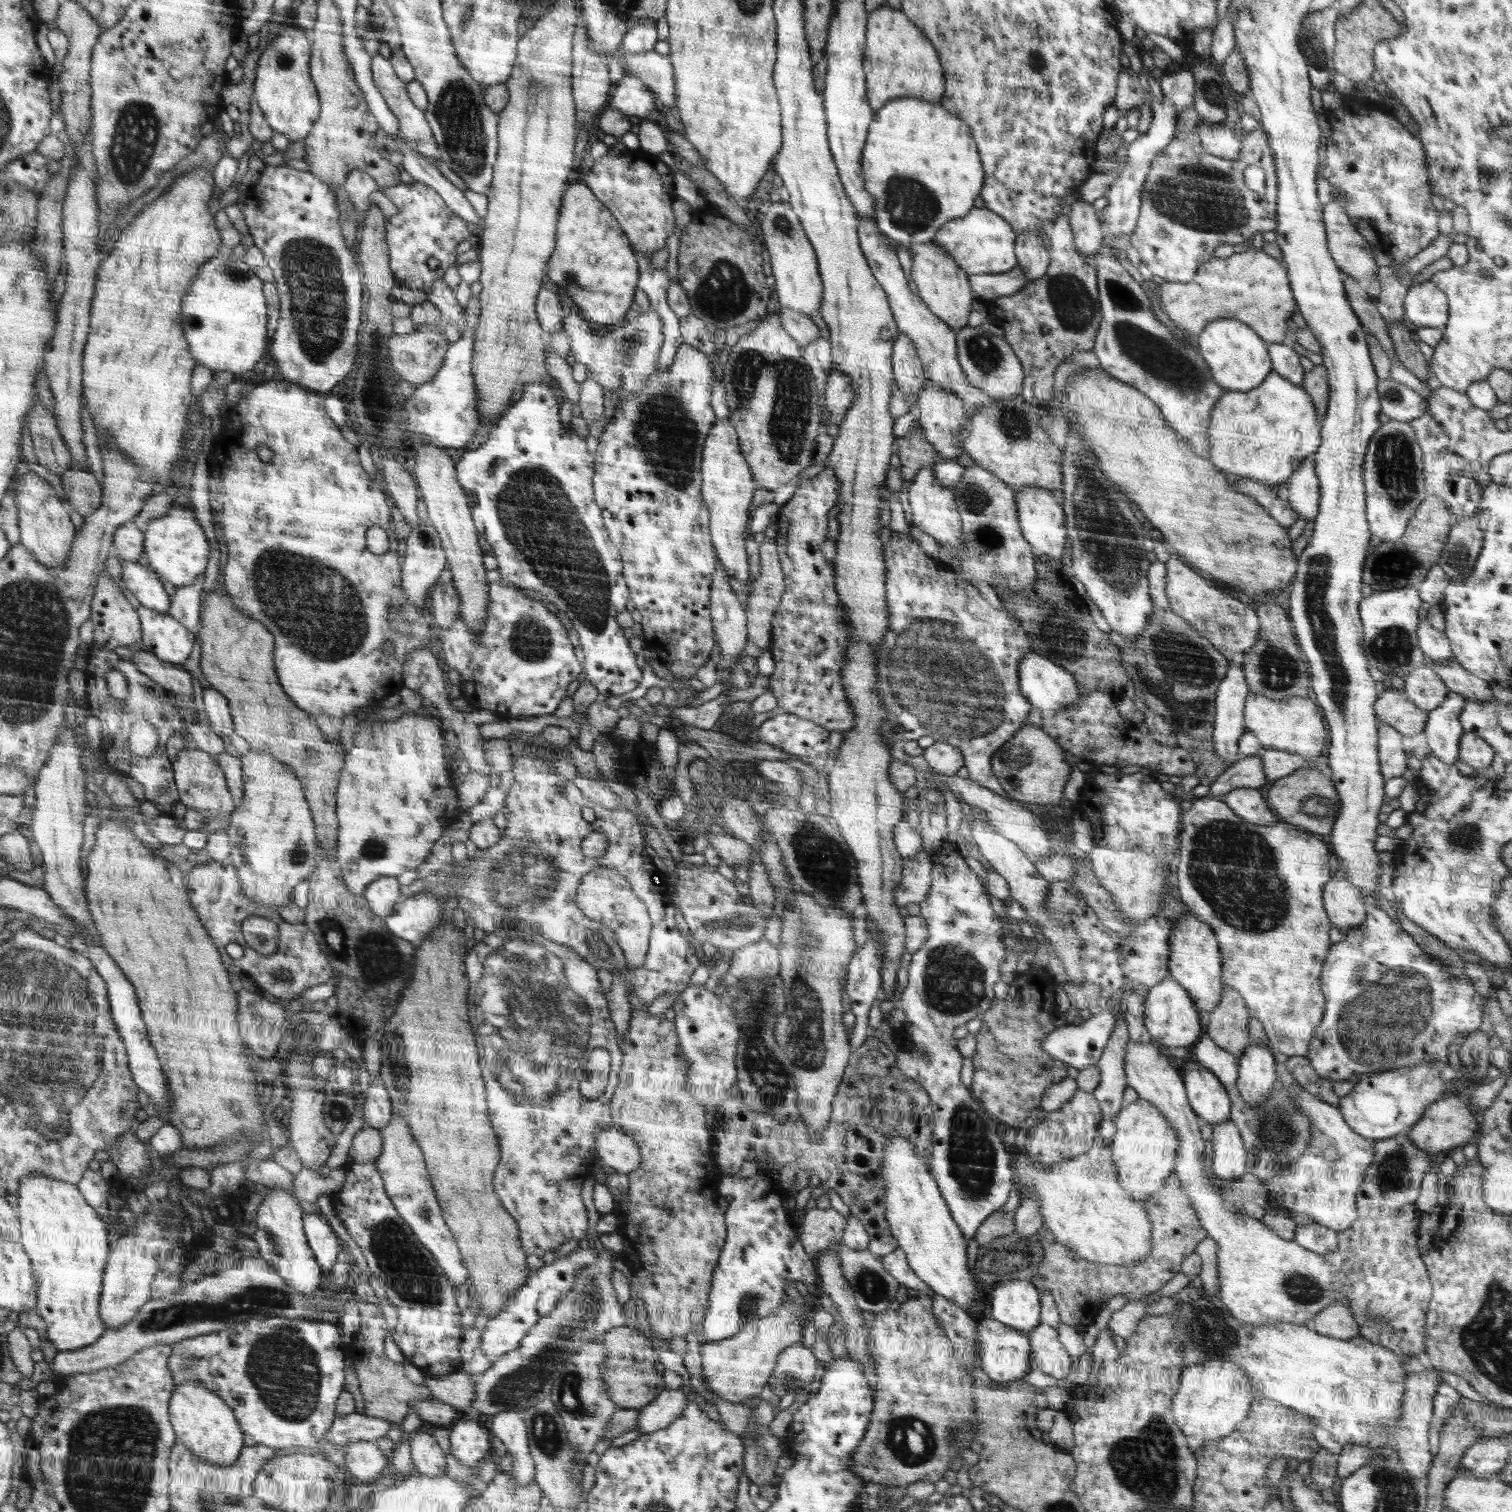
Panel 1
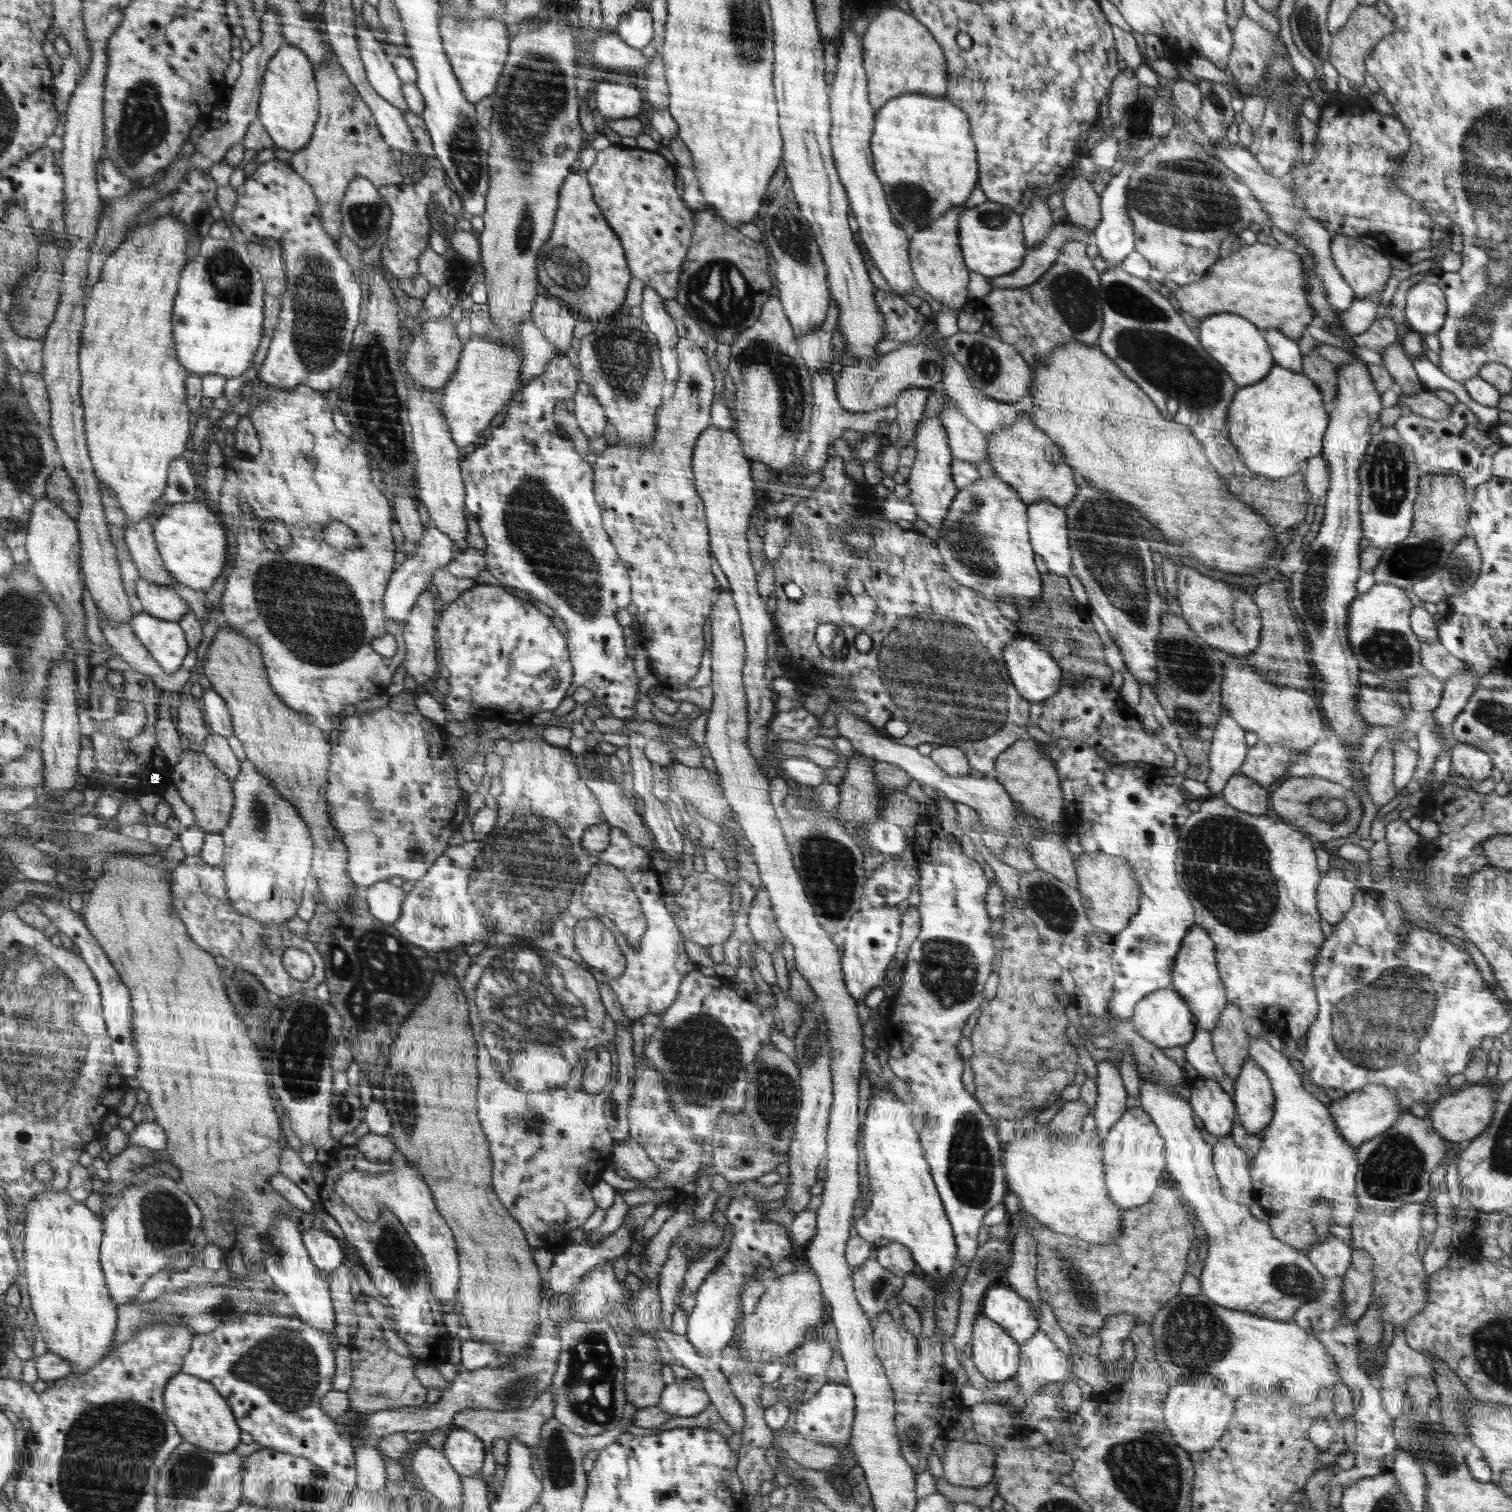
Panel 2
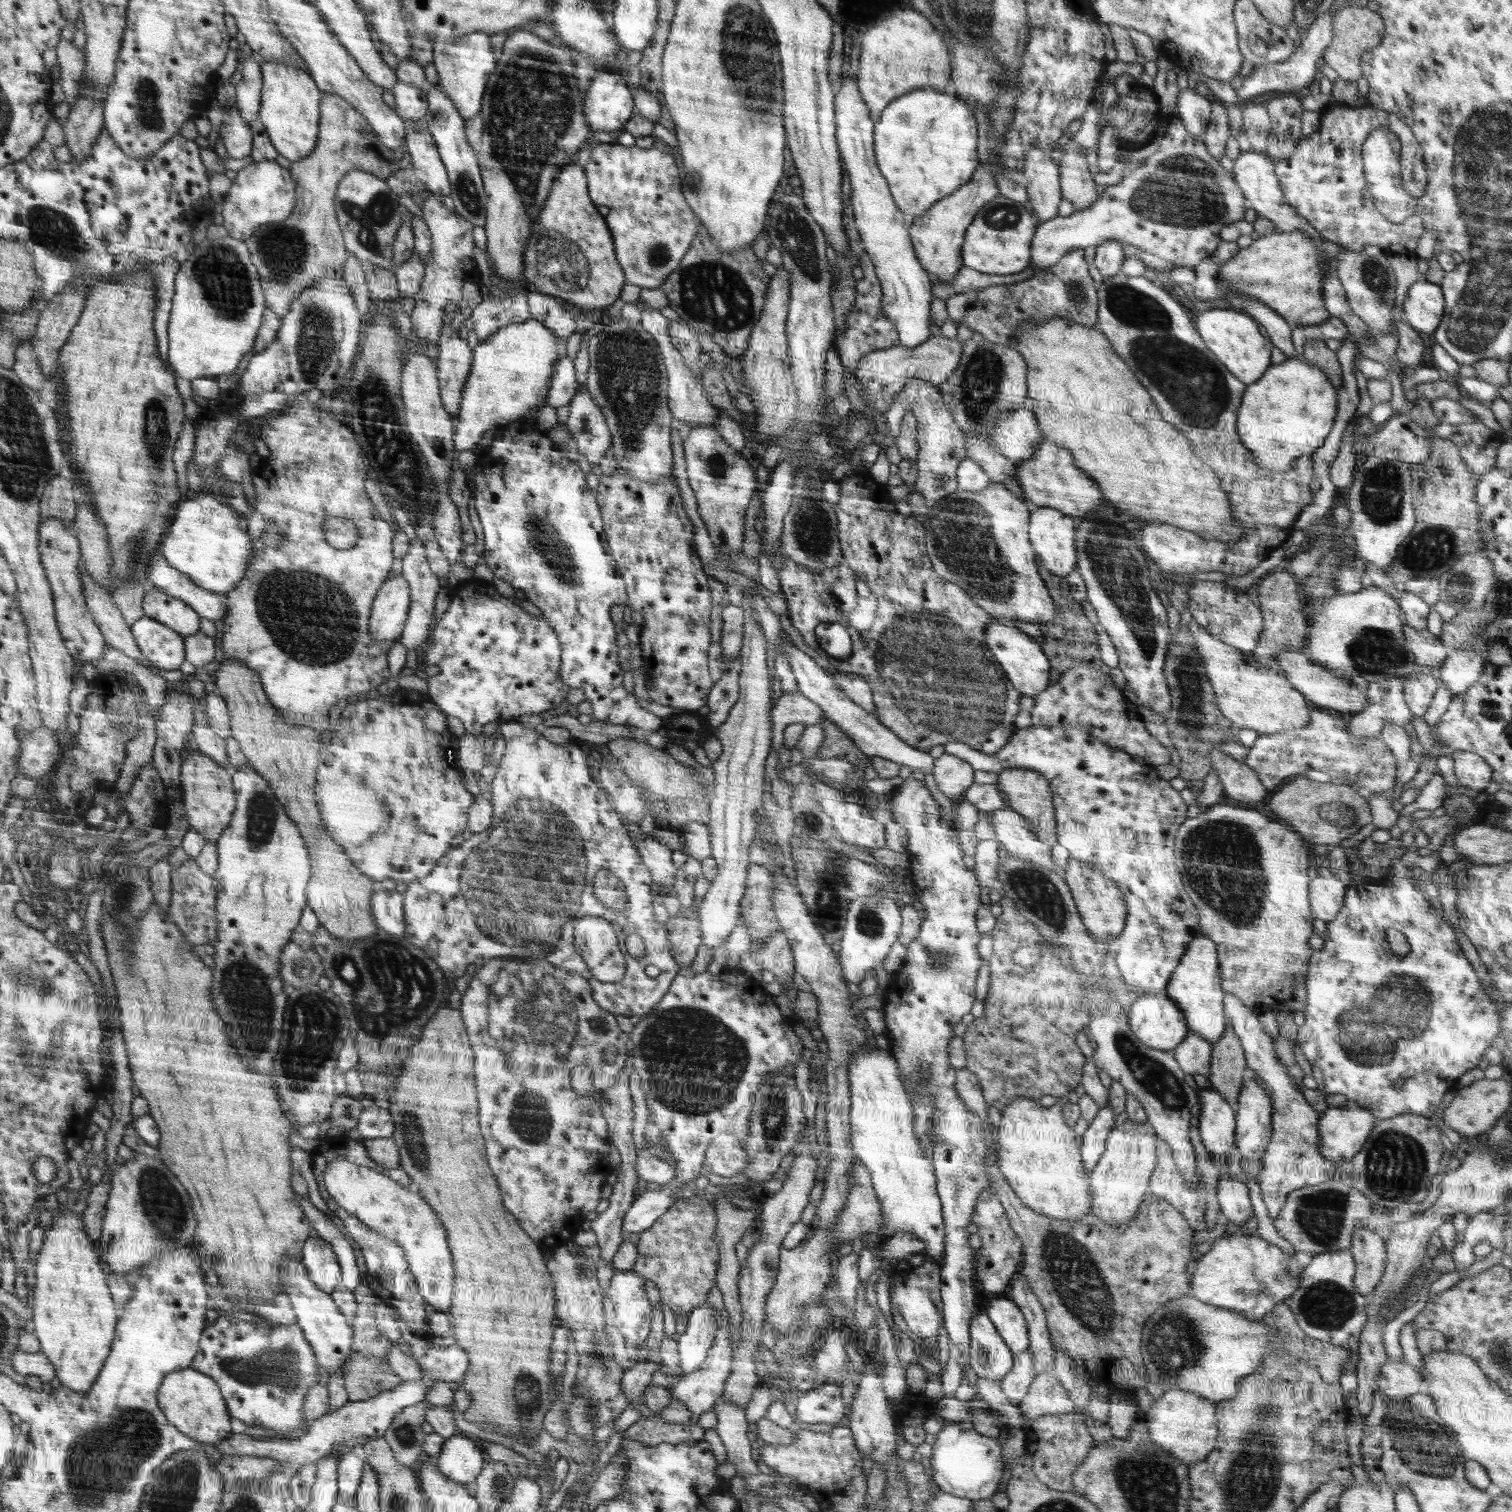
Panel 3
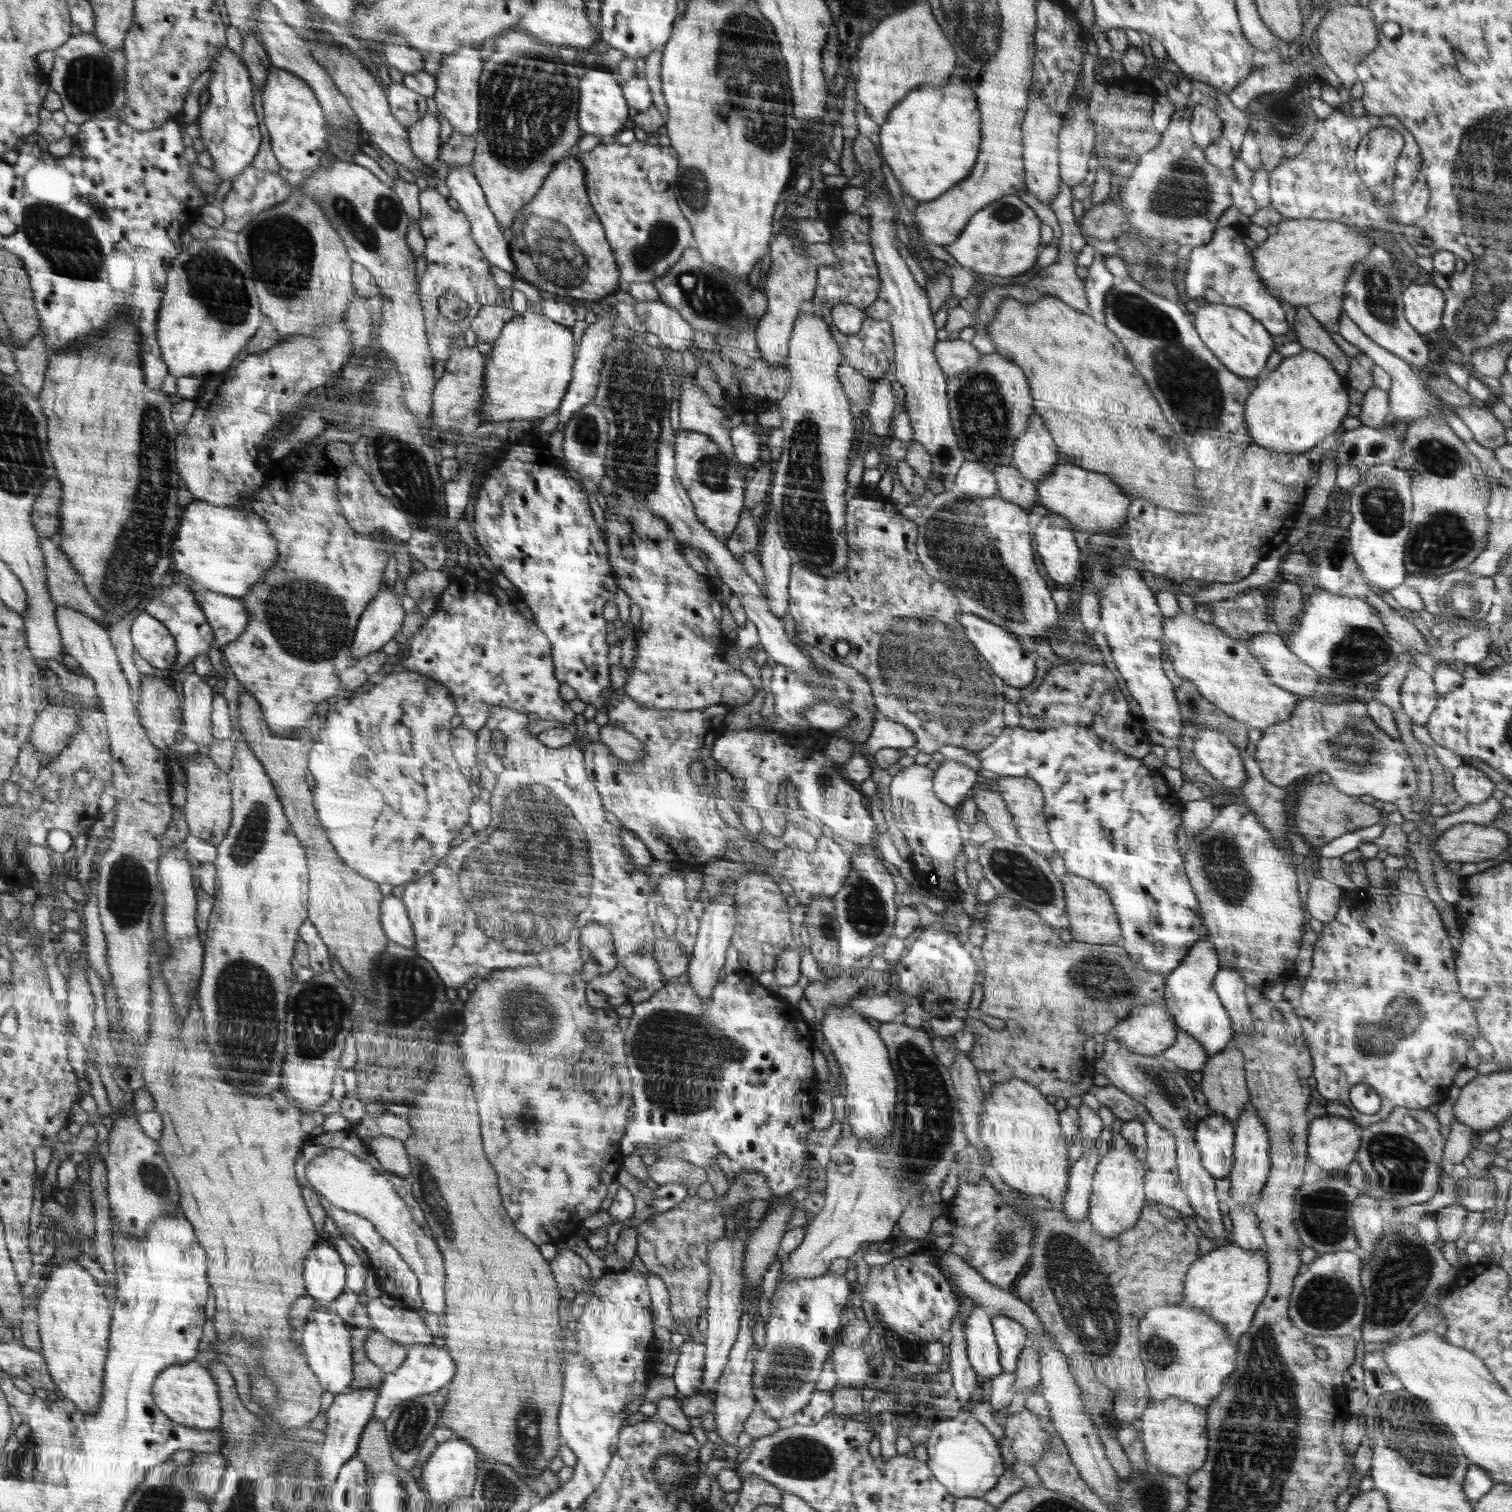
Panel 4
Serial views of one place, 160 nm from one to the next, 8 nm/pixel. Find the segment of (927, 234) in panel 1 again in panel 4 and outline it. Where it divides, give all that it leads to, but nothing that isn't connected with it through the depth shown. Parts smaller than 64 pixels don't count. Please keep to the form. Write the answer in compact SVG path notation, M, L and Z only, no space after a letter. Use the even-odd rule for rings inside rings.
M953 77L944 88L938 86L920 87L912 91L912 96L892 112L892 120L880 127L880 148L886 164L892 168L894 178L898 180L901 190L916 200L931 201L946 194L952 186L964 180L978 156L980 146L980 112L976 106L975 91L961 78Z

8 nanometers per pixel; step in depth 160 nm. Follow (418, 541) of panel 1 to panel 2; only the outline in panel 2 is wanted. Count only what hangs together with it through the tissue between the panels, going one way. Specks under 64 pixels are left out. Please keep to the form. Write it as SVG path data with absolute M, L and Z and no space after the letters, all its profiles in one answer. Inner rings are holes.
M430 525L425 527L422 541L418 550L408 555L406 561L396 568L390 582L387 584L386 594L383 596L384 612L390 620L404 622L411 614L412 608L419 600L419 596L431 587L431 580L435 572L447 565L457 554L456 545L451 537L441 529Z

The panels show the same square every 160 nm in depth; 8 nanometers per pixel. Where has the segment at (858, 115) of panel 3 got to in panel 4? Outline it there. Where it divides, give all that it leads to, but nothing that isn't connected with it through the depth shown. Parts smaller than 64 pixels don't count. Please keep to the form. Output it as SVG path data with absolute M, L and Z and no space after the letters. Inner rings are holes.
M858 134L852 144L852 150L854 153L855 162L857 162L858 170L862 172L869 172L869 179L863 186L867 190L867 203L870 207L872 232L872 245L874 247L874 257L878 268L880 269L881 280L883 280L882 290L880 291L877 302L865 312L865 317L874 317L876 320L884 320L890 323L894 329L894 340L895 340L895 380L900 382L904 392L906 392L905 408L910 418L910 425L912 425L913 438L916 439L922 446L930 453L933 473L931 479L927 482L927 491L931 491L934 496L942 492L950 491L955 485L955 478L959 472L959 468L966 462L966 457L963 454L963 449L959 447L958 437L956 436L954 426L951 424L950 416L950 401L947 397L947 384L949 382L947 373L945 373L938 363L938 358L935 356L935 348L938 346L939 340L936 338L935 323L933 320L932 312L930 312L930 306L928 306L928 296L924 289L920 288L915 277L912 276L912 268L906 266L904 262L905 258L900 256L898 252L898 243L900 238L896 236L894 230L894 214L892 214L892 208L890 208L890 202L888 202L888 194L885 190L882 190L882 182L884 180L884 174L882 174L882 168L880 168L880 156L876 152L876 146L866 138L865 135Z

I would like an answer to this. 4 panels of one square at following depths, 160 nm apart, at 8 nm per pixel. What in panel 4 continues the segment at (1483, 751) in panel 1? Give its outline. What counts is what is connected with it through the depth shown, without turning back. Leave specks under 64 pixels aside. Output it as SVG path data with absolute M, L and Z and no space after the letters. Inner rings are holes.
M1471 765L1458 766L1453 772L1454 790L1468 804L1482 804L1492 797L1495 785L1480 770Z

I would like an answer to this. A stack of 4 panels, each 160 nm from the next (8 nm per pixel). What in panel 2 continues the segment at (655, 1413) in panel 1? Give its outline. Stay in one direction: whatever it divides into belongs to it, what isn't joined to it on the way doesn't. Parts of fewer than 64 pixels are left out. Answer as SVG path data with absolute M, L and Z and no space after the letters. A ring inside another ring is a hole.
M693 1375L692 1378L683 1382L674 1382L667 1385L662 1391L657 1404L671 1416L694 1416L703 1412L710 1404L710 1397L704 1391L704 1381Z

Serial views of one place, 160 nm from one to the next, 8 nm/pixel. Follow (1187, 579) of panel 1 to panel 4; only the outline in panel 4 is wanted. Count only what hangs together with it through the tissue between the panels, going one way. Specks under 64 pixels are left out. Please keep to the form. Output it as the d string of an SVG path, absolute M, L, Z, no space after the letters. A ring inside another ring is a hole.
M1251 588L1231 599L1220 599L1207 605L1211 610L1211 623L1222 632L1229 631L1245 644L1251 636L1272 630L1268 602L1258 588Z

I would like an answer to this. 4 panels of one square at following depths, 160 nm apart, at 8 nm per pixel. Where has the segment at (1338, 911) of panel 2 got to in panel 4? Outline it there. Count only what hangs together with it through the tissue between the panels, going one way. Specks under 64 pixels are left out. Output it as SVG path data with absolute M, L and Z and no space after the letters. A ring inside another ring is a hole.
M1319 873L1309 882L1307 910L1312 918L1320 922L1330 922L1335 919L1342 899L1343 888L1325 880Z

